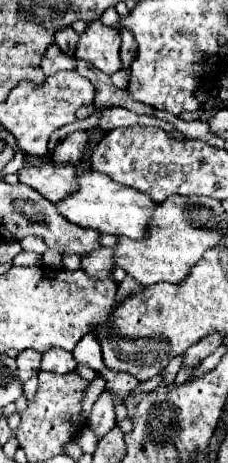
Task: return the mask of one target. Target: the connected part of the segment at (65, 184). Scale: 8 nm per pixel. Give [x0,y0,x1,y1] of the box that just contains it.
[19,162,75,202]

